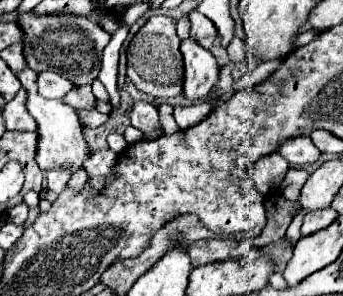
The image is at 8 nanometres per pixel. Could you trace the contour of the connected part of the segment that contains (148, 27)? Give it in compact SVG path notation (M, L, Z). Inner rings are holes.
M151 16L147 24L135 34L127 48L127 76L145 94L155 100L167 100L183 92L183 56L179 52L179 36L175 32L175 18Z

